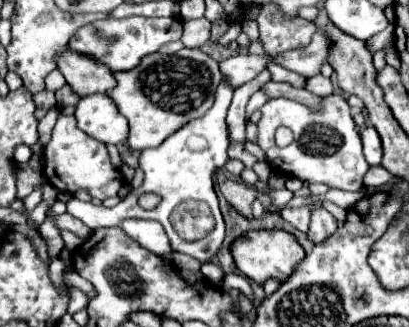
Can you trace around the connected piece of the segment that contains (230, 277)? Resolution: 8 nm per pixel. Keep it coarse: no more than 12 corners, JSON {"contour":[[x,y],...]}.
{"contour":[[234,272],[225,274],[222,289],[236,289],[251,302],[255,299],[250,283]]}

